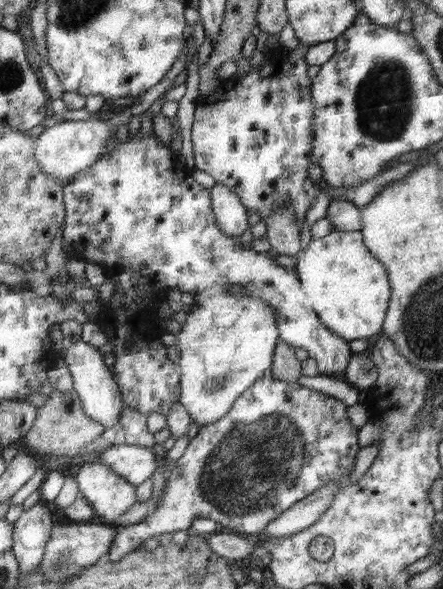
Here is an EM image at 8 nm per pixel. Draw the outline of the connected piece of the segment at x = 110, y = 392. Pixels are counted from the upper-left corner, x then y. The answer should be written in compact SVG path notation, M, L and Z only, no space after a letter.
M68 342L65 346L65 357L60 362L71 372L74 390L83 401L84 412L108 429L115 428L120 423L121 414L124 414L124 394L120 392L115 374L105 363L103 355L92 342Z

